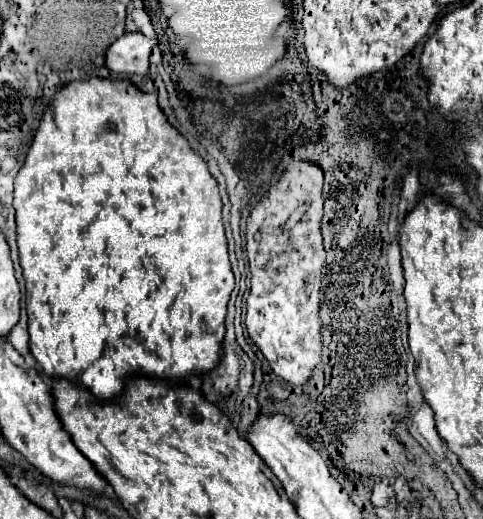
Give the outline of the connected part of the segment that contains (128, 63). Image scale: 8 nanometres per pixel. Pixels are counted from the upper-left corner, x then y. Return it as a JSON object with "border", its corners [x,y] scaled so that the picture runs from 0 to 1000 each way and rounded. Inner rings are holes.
{"border":[[[261,62],[253,73],[244,73],[219,100],[219,131],[228,139],[240,139],[240,143],[306,143],[306,108],[315,100],[315,89],[319,81],[311,73],[302,73],[298,66],[290,62]]]}

